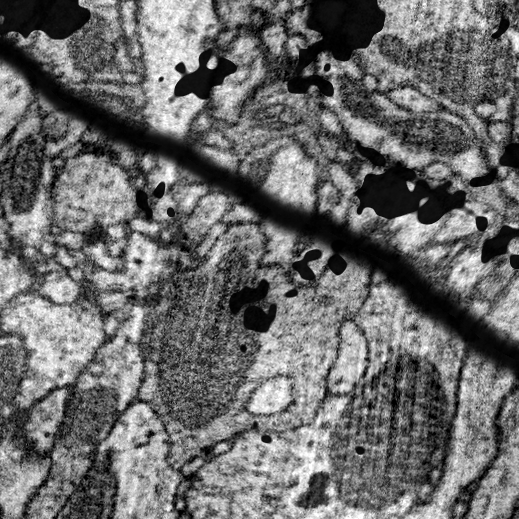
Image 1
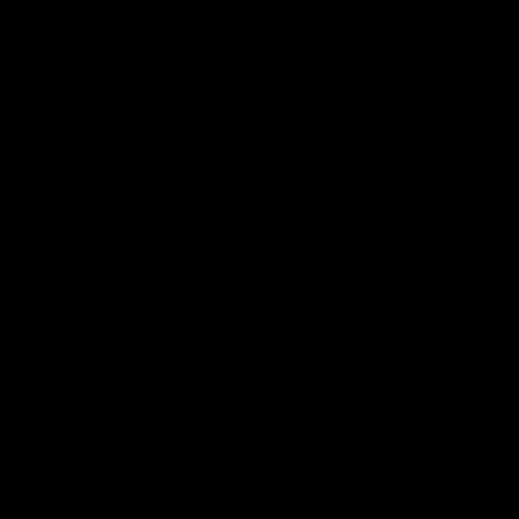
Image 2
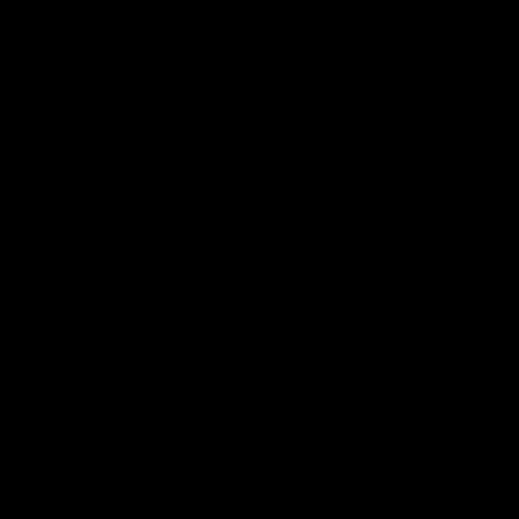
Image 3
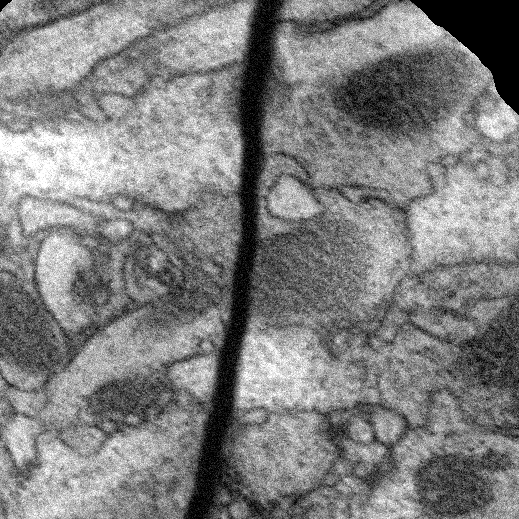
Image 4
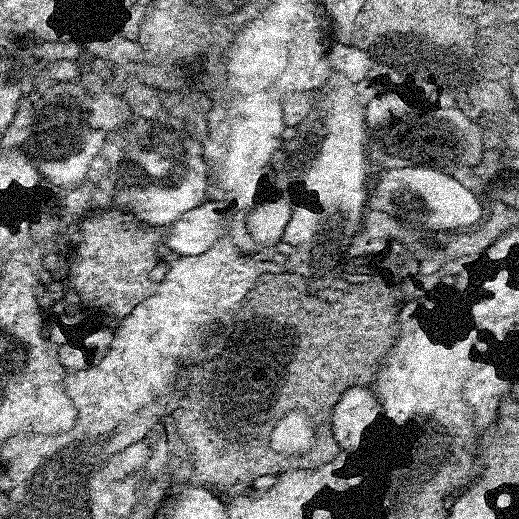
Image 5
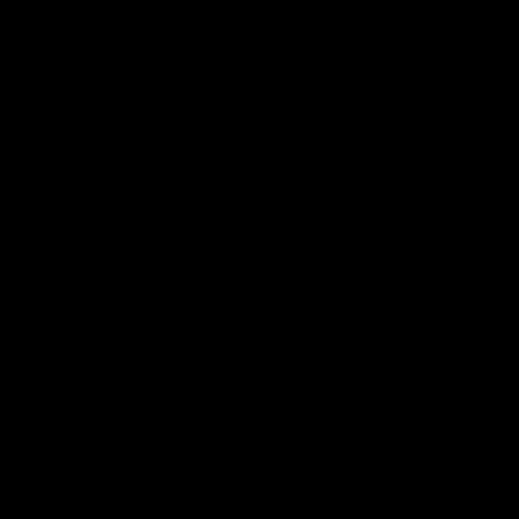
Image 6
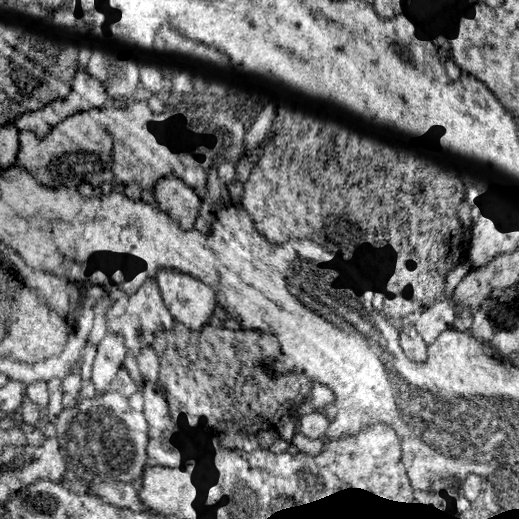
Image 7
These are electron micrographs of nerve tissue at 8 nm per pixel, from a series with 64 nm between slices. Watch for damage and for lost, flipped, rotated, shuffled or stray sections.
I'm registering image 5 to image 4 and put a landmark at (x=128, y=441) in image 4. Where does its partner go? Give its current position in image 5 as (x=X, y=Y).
(x=266, y=136)

